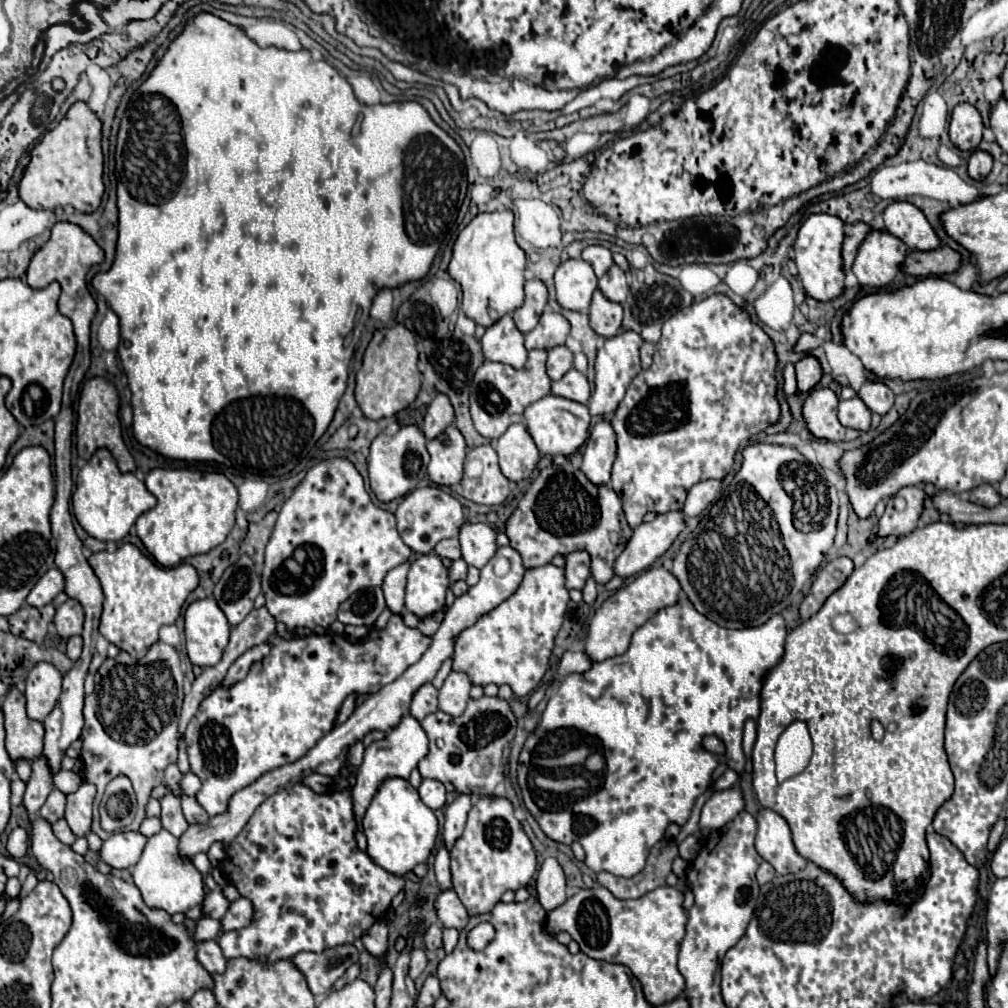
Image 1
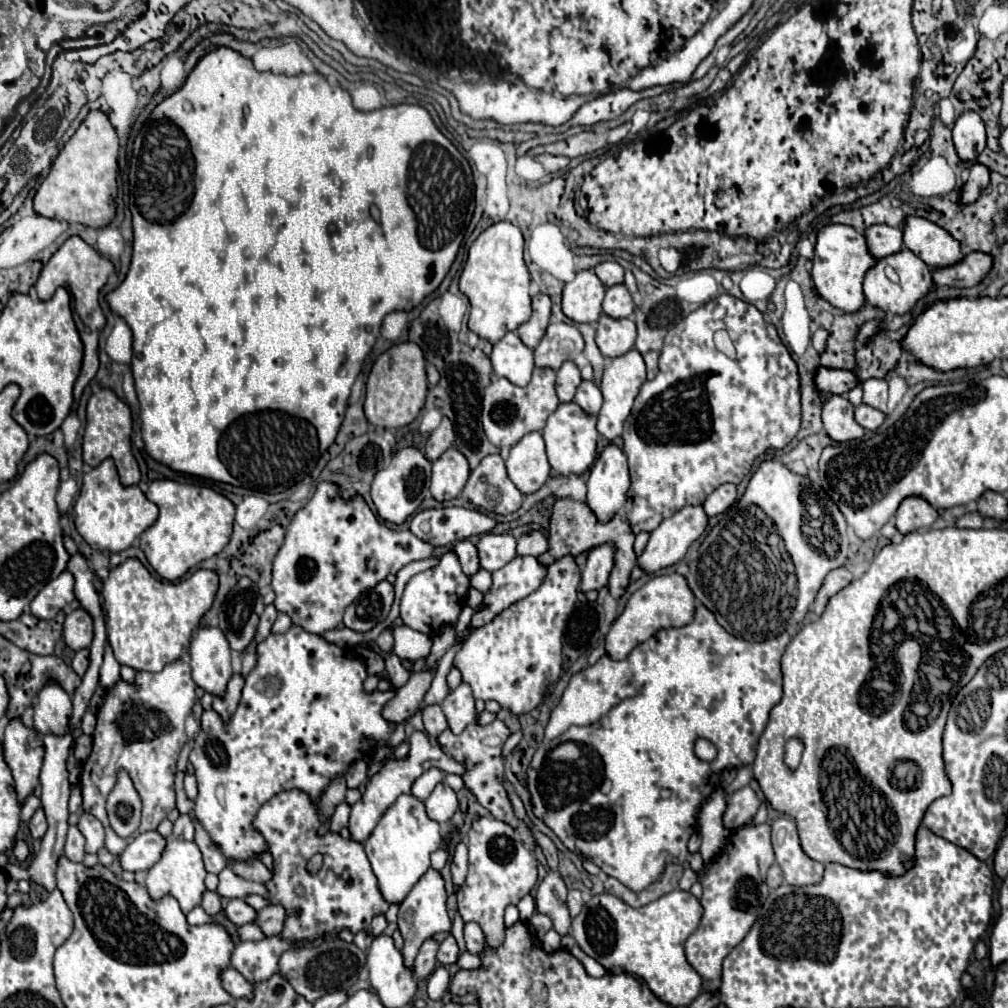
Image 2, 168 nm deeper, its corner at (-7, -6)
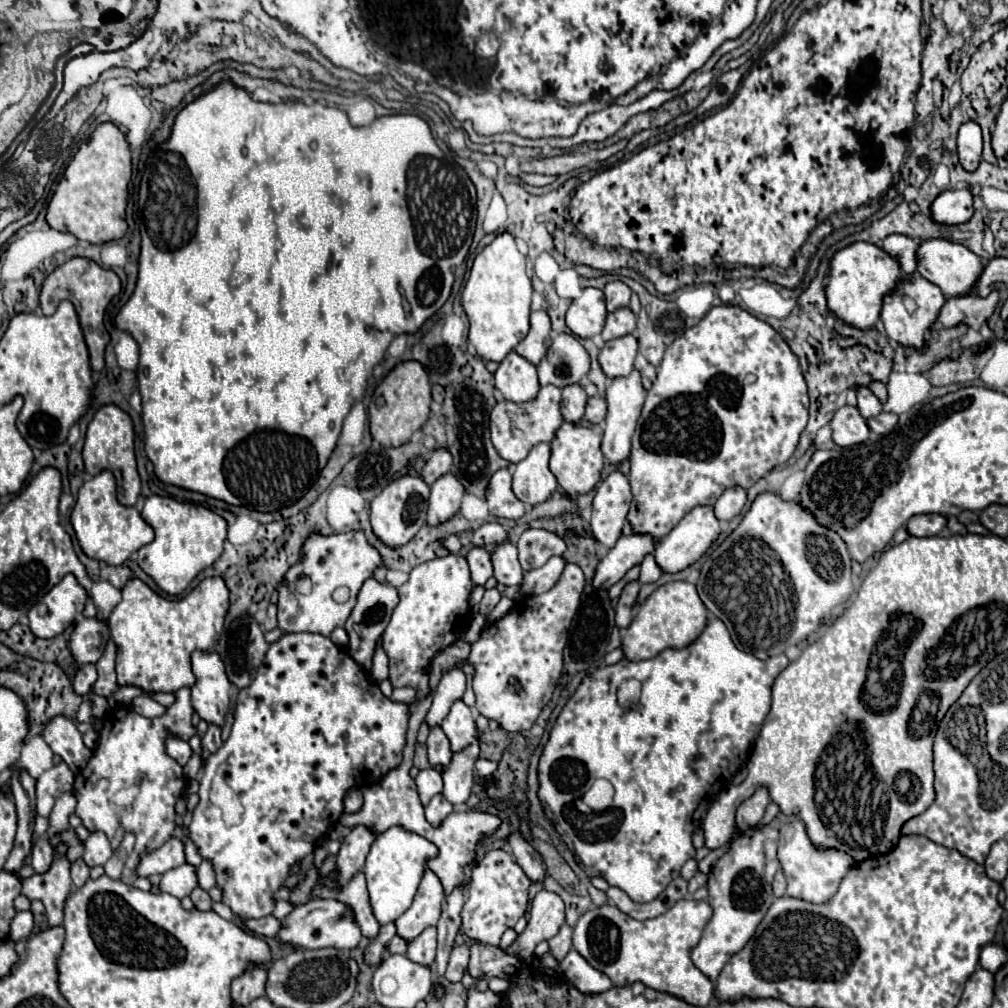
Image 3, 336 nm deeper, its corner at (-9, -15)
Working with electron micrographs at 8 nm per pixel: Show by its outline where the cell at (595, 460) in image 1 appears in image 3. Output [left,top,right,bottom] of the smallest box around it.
[591,472,631,548]

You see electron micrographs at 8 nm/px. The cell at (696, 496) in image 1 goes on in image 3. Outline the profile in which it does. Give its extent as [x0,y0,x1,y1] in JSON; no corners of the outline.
[713,486,747,522]

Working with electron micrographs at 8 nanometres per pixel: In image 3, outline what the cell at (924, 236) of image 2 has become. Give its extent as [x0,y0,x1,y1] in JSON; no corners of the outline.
[917,238,983,296]

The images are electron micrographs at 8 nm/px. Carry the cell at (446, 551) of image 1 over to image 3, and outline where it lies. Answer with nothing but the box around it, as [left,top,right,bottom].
[467,548,493,586]

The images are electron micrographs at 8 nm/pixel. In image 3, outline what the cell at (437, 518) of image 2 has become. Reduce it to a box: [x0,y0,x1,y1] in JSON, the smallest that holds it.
[469,522,507,548]

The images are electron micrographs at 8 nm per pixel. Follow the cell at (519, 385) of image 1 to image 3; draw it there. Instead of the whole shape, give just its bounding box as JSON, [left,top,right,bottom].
[489,386,563,462]

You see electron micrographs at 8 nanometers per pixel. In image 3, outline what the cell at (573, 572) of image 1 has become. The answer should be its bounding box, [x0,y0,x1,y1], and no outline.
[593,534,653,590]

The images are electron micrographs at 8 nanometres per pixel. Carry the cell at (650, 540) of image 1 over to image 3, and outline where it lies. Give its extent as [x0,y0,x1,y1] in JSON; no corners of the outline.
[653,506,719,572]

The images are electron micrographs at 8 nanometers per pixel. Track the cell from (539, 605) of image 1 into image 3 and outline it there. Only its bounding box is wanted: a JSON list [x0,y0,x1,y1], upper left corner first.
[467,564,585,732]

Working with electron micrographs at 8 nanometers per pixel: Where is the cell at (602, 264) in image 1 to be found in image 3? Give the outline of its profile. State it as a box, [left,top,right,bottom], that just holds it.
[603,280,631,312]

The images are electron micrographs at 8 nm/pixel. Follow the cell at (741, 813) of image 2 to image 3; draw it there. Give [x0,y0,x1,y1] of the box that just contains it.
[737,788,769,830]

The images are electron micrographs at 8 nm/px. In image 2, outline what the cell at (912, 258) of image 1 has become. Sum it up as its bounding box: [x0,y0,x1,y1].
[933,251,993,287]

